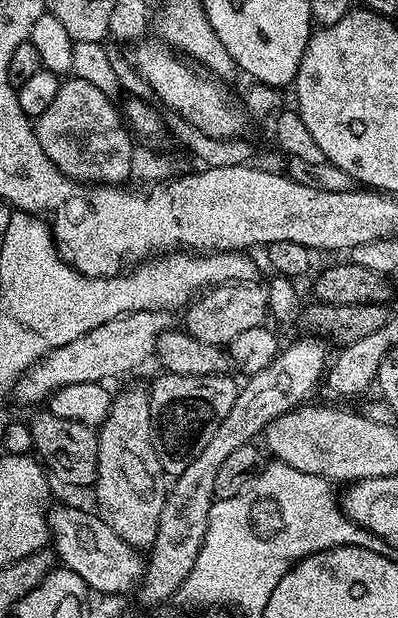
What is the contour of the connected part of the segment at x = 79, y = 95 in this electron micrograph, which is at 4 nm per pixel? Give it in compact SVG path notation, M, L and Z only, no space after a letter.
M72 75L61 80L58 95L54 95L54 103L50 103L50 107L46 107L46 111L42 111L42 115L35 118L34 128L38 135L38 143L42 143L42 151L46 151L46 159L50 159L50 163L54 163L54 167L58 167L58 171L65 173L71 181L120 185L127 182L124 181L127 177L133 176L134 144L132 145L132 137L128 134L130 129L121 110L120 113L116 110L112 100L109 94L94 87L94 83L90 83L85 77Z

